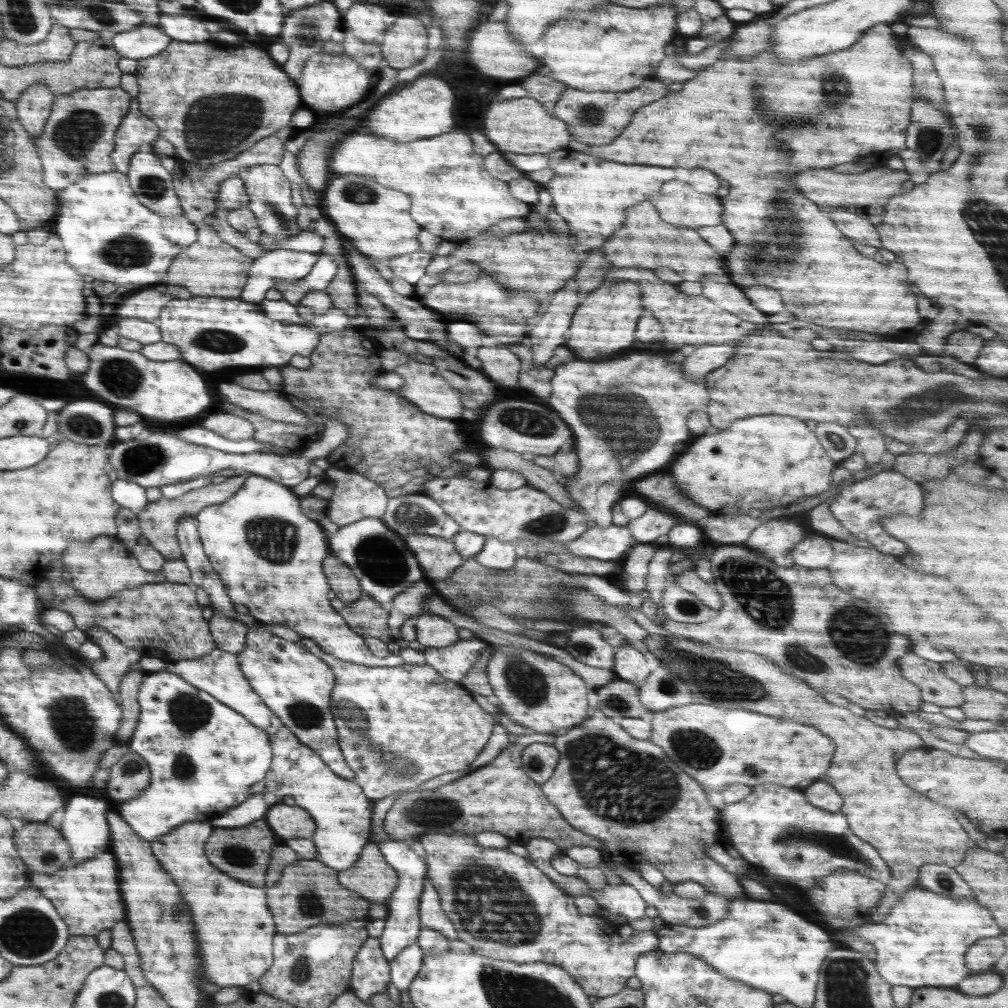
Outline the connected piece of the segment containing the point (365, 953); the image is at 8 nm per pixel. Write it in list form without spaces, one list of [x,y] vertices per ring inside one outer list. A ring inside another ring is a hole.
[[[369,937],[355,956],[350,992],[371,1006],[369,1002],[374,995],[387,992],[390,971],[379,938]]]

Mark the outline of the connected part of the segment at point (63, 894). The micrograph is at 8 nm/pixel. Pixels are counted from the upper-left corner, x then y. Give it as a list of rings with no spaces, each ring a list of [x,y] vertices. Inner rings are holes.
[[[112,852],[94,856],[87,865],[74,868],[68,872],[58,872],[50,875],[33,873],[31,883],[48,896],[58,913],[69,925],[72,936],[96,937],[98,932],[113,928],[124,918],[124,905],[120,889],[121,868]]]

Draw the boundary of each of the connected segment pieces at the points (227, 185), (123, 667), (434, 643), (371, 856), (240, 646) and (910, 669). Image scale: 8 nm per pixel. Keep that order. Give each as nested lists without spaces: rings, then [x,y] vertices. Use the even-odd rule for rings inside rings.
[[[238,175],[229,176],[219,184],[217,199],[224,208],[223,216],[232,228],[247,236],[251,241],[257,241],[261,237],[262,232],[255,214],[247,205],[249,196],[244,181]]]
[[[93,626],[87,636],[102,649],[102,659],[92,662],[94,673],[98,674],[111,691],[119,694],[118,684],[121,684],[122,677],[131,670],[132,664],[141,660],[143,654],[97,626]]]
[[[430,612],[405,620],[400,639],[403,644],[420,648],[444,648],[459,642],[456,627],[448,619]]]
[[[367,843],[354,867],[340,871],[338,882],[372,903],[386,903],[398,886],[398,876],[384,861],[376,843]]]
[[[220,613],[208,614],[207,619],[218,649],[238,654],[244,650],[248,628],[242,621]]]
[[[911,650],[899,658],[898,666],[901,675],[921,690],[923,702],[941,707],[960,707],[964,704],[963,686],[943,673],[941,663],[926,660]]]

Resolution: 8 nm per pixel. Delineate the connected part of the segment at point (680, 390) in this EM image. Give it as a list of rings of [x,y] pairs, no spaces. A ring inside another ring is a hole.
[[[630,352],[602,362],[568,362],[564,366],[558,366],[556,374],[552,377],[551,388],[552,394],[547,404],[572,431],[575,440],[574,451],[580,463],[575,475],[561,476],[564,480],[563,486],[571,498],[583,508],[588,518],[602,528],[614,525],[610,509],[619,499],[628,495],[624,494],[624,484],[638,480],[646,474],[658,472],[666,468],[668,462],[675,460],[677,453],[674,446],[678,442],[688,443],[690,438],[690,430],[686,427],[688,414],[704,408],[710,402],[706,386],[686,380],[682,376],[682,364],[668,362],[668,352]],[[618,426],[636,432],[618,432],[614,430]]]

